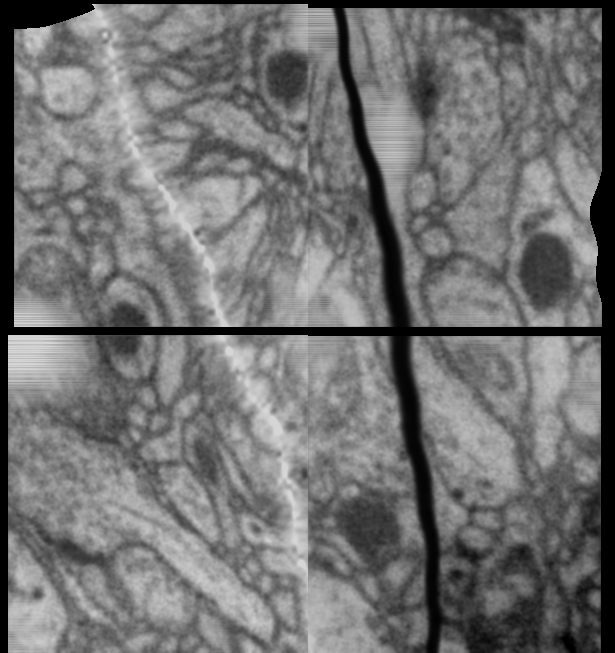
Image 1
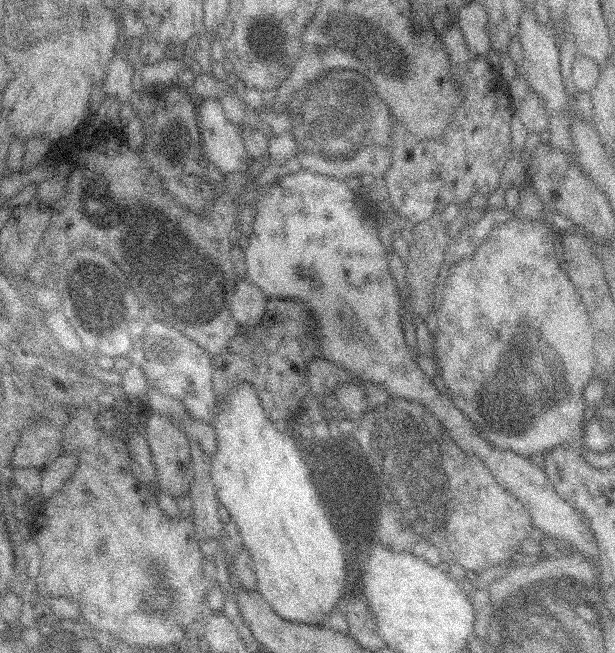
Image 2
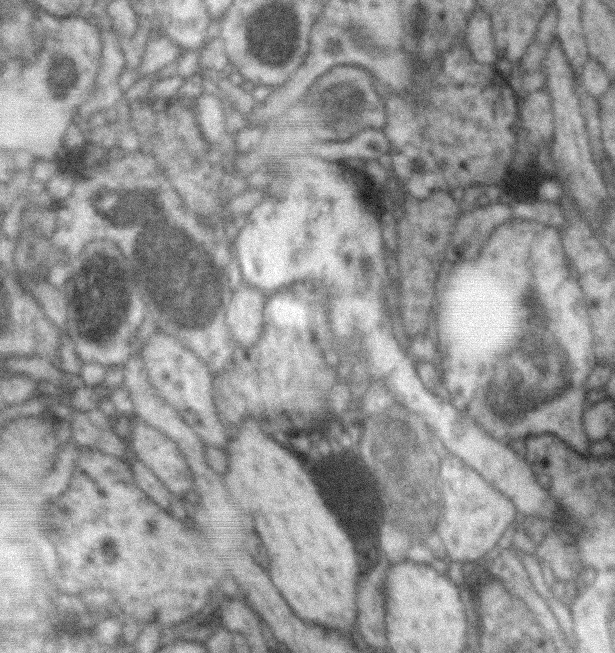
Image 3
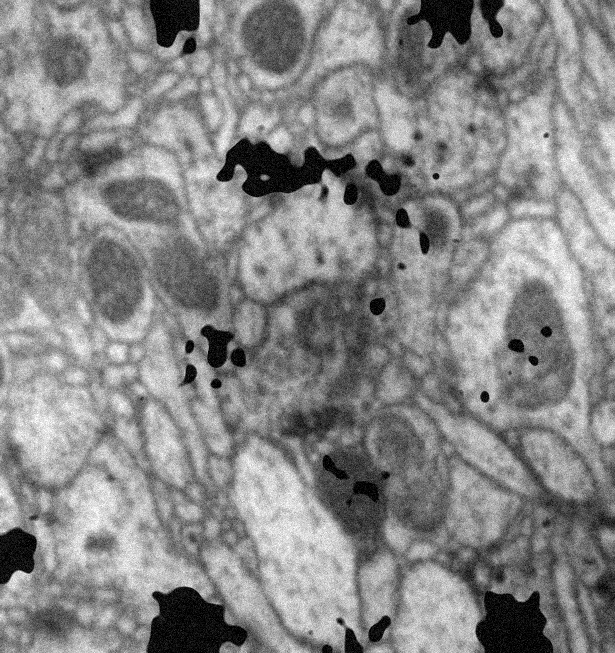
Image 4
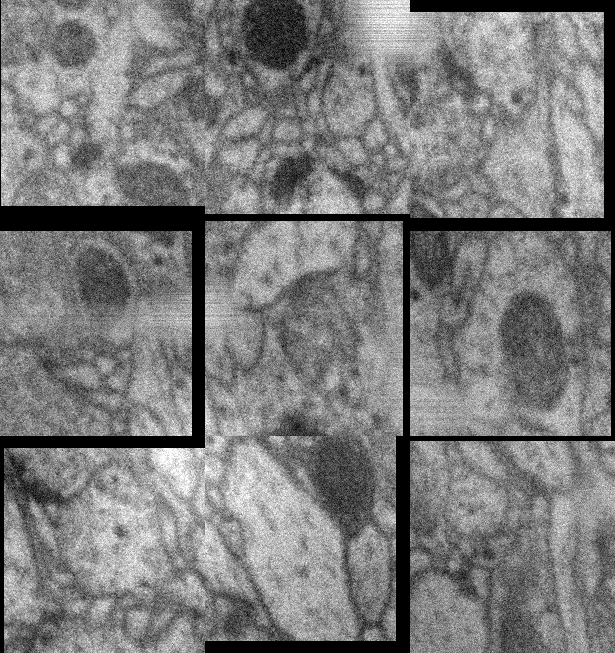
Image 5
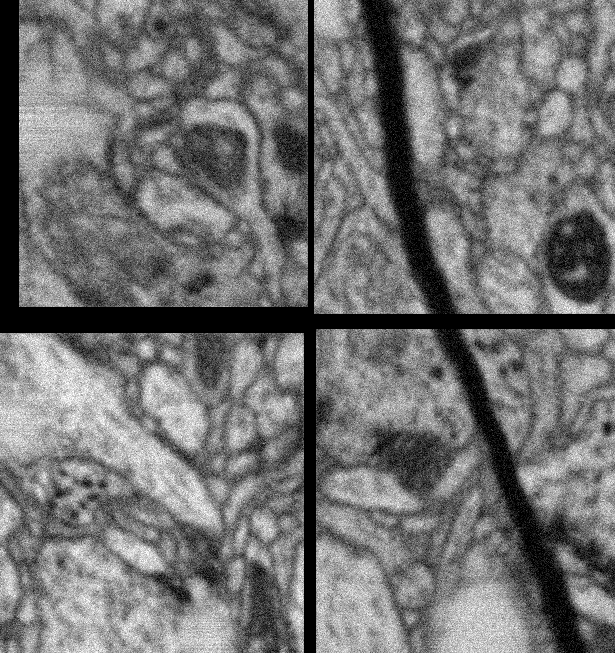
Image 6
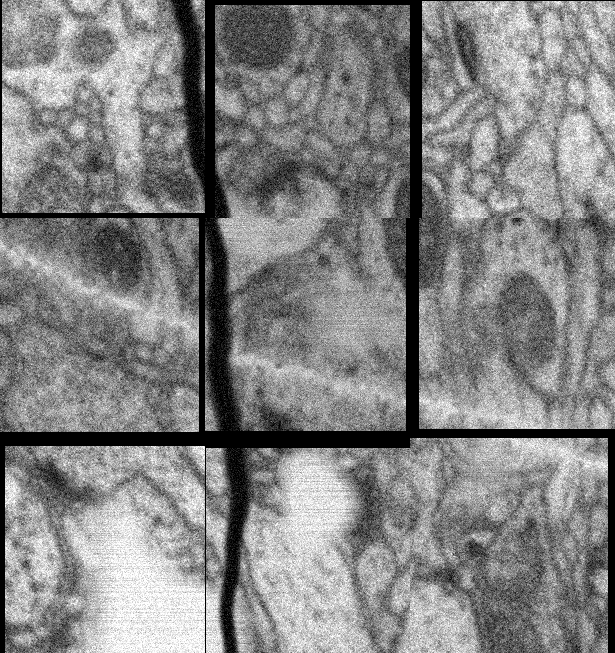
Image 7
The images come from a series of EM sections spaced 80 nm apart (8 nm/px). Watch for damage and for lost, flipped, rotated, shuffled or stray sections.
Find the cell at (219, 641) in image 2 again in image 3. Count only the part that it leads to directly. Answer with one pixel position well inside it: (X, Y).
(238, 617)

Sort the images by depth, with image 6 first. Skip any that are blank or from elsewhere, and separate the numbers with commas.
6, 1, 7, 5, 4, 3, 2

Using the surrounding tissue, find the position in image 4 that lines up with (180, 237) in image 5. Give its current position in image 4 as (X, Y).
(193, 224)

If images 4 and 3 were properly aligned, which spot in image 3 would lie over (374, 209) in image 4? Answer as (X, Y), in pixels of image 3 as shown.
(374, 193)

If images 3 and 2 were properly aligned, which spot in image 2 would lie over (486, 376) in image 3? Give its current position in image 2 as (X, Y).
(488, 380)

